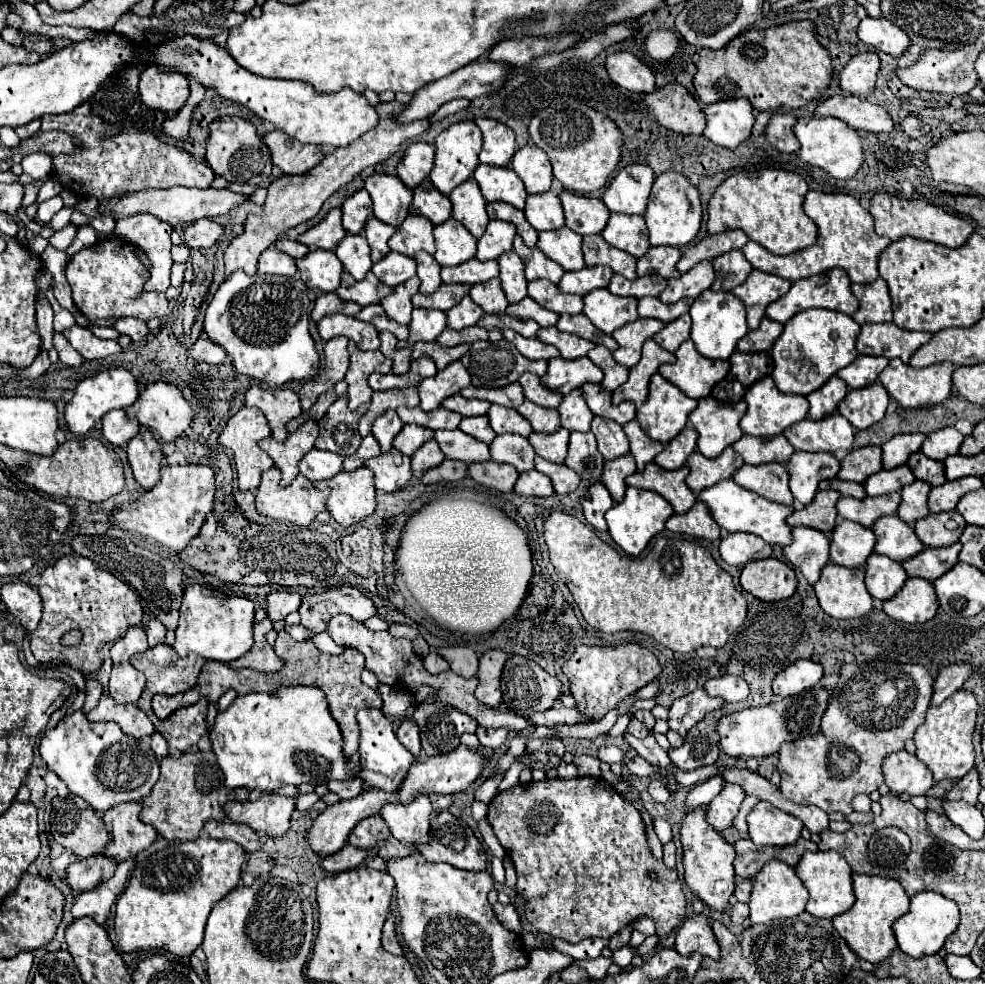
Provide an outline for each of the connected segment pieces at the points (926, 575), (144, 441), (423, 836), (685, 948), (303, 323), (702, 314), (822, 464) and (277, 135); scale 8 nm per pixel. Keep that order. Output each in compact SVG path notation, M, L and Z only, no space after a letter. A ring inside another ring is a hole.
M958 541L954 545L940 547L940 549L928 547L916 557L902 561L902 567L906 569L908 577L922 577L926 581L936 581L958 563L958 553L960 553Z
M152 431L138 433L128 443L126 453L128 453L134 479L144 489L152 489L160 481L160 465L162 465L162 451Z
M416 795L410 803L384 803L380 809L382 819L388 823L392 837L408 845L428 843L432 803L428 795Z
M698 913L688 917L676 931L676 945L674 949L680 955L690 955L694 951L700 951L704 957L712 957L718 959L720 955L720 947L714 939L714 933L708 925L706 915Z
M234 271L224 283L220 283L214 299L210 301L204 317L206 335L222 345L232 357L232 365L240 375L254 377L268 387L280 387L286 381L314 377L320 359L314 349L314 341L308 333L308 309L310 299L306 285L300 277L282 277L282 275L254 275L248 277L244 271Z
M710 289L704 291L690 307L690 317L692 317L692 341L698 353L708 359L726 361L734 353L736 343L748 333L744 303L732 293L710 291Z
M794 451L786 467L790 471L790 491L794 499L800 501L800 505L808 505L818 491L818 483L838 475L840 461L832 453Z
M272 131L262 137L270 149L272 163L286 175L302 175L324 159L320 145L302 145L282 131Z

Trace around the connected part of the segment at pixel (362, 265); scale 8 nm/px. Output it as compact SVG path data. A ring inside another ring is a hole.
M362 233L346 235L342 243L336 247L336 257L342 261L344 269L358 281L372 269L370 247Z

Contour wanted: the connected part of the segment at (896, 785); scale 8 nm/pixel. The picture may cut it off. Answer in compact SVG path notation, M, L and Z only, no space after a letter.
M898 751L886 757L884 761L884 783L894 793L908 793L908 795L926 795L928 789L936 785L934 777L930 775L928 767L906 751Z

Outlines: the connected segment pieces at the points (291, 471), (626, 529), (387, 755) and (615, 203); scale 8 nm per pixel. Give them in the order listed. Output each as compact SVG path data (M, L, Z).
M306 421L302 427L286 437L286 441L278 443L276 439L268 437L258 443L274 461L274 465L282 471L282 485L290 485L290 481L298 475L298 461L314 447L314 441L318 437L318 425L316 421Z
M628 487L624 501L616 503L606 513L606 523L608 523L608 531L614 539L614 543L620 545L628 555L636 557L646 549L650 539L664 529L664 523L672 513L674 511L672 511L670 503L666 503L666 499L662 499L662 495L658 495L654 491L642 491L636 487Z
M360 709L358 711L358 723L360 723L360 763L362 763L362 771L360 777L386 793L398 793L408 769L414 765L416 757L398 741L398 737L392 731L392 723L390 719L384 717L384 713L380 709Z
M626 165L612 179L604 191L604 205L612 213L626 215L644 215L648 205L650 187L654 183L654 173L644 165Z

